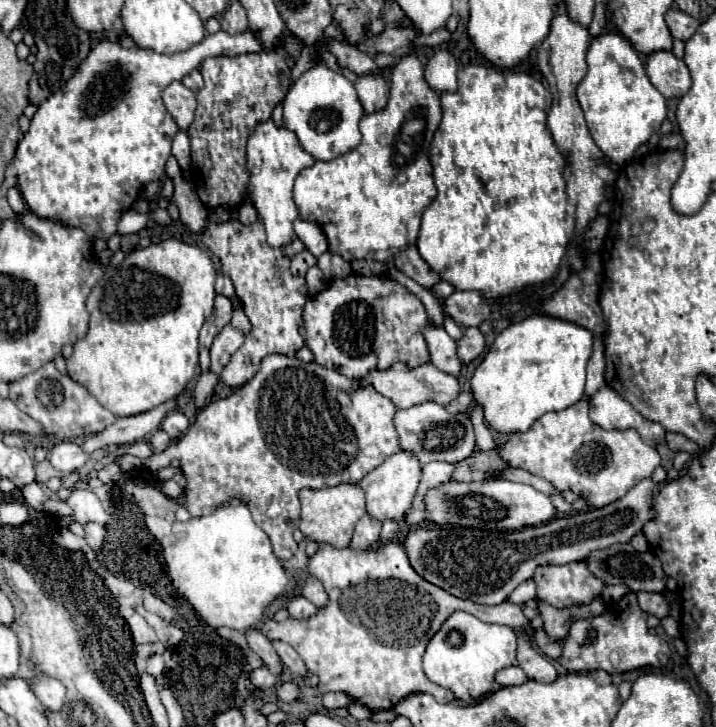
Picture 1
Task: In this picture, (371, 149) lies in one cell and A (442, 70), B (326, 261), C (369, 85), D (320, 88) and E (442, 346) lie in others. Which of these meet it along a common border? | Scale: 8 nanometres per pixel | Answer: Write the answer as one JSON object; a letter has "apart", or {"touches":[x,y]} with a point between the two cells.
{"A":{"touches":[428,84]},"B":{"touches":[340,255]},"C":{"touches":[386,102]},"D":{"touches":[351,149]},"E":{"touches":[437,325]}}

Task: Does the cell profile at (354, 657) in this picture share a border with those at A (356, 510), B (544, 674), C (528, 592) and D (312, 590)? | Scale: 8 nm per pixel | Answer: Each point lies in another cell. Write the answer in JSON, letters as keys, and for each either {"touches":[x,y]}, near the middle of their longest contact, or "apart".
{"A":{"touches":[334,547]},"B":{"touches":[522,633]},"C":{"touches":[514,603]},"D":{"touches":[324,589]}}

